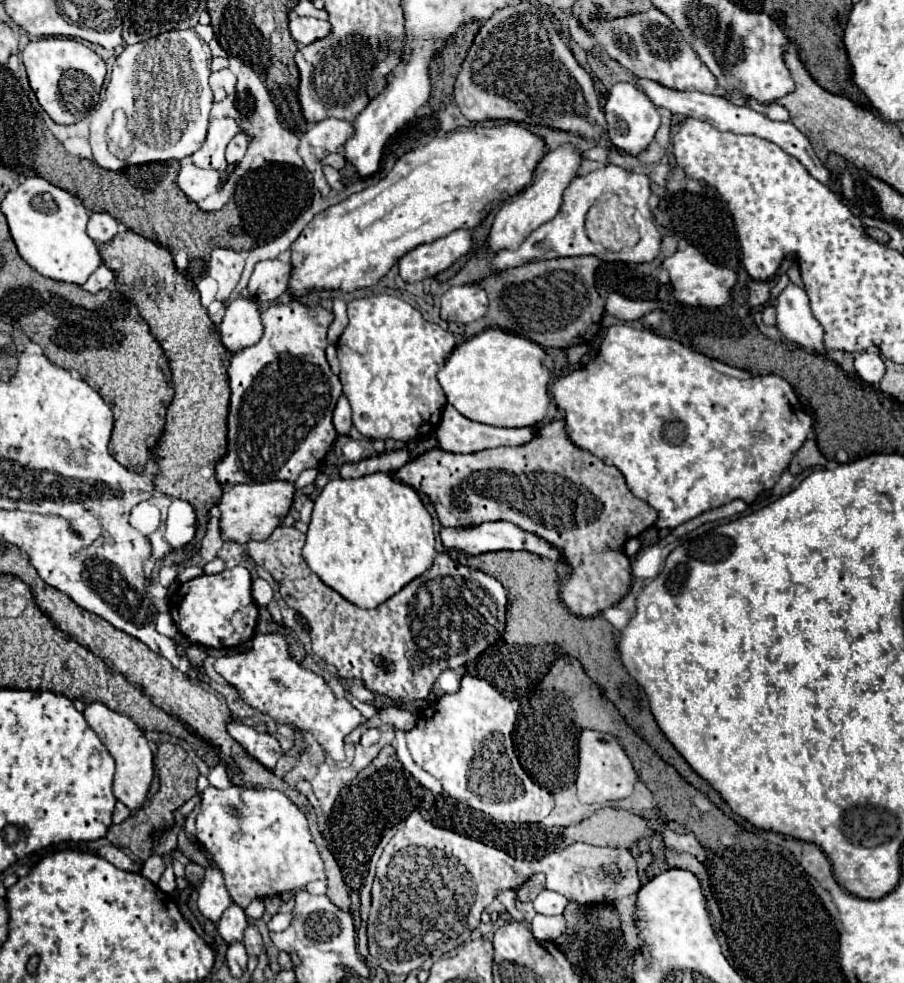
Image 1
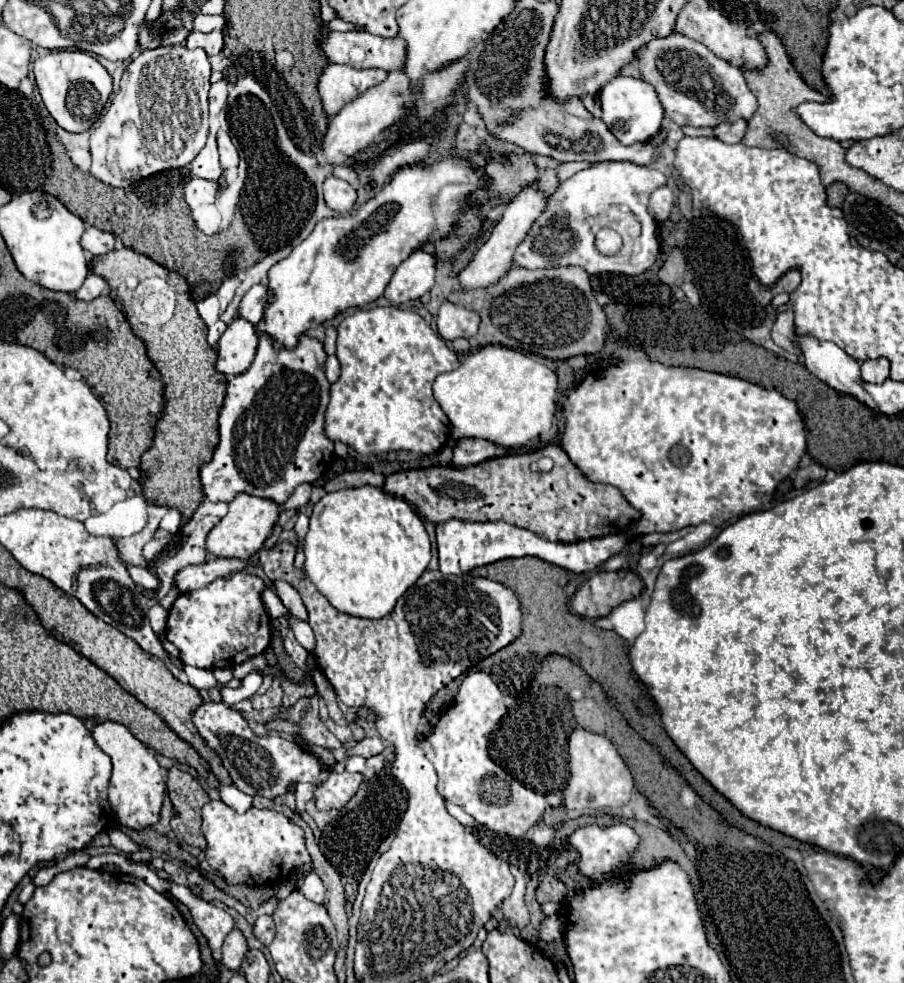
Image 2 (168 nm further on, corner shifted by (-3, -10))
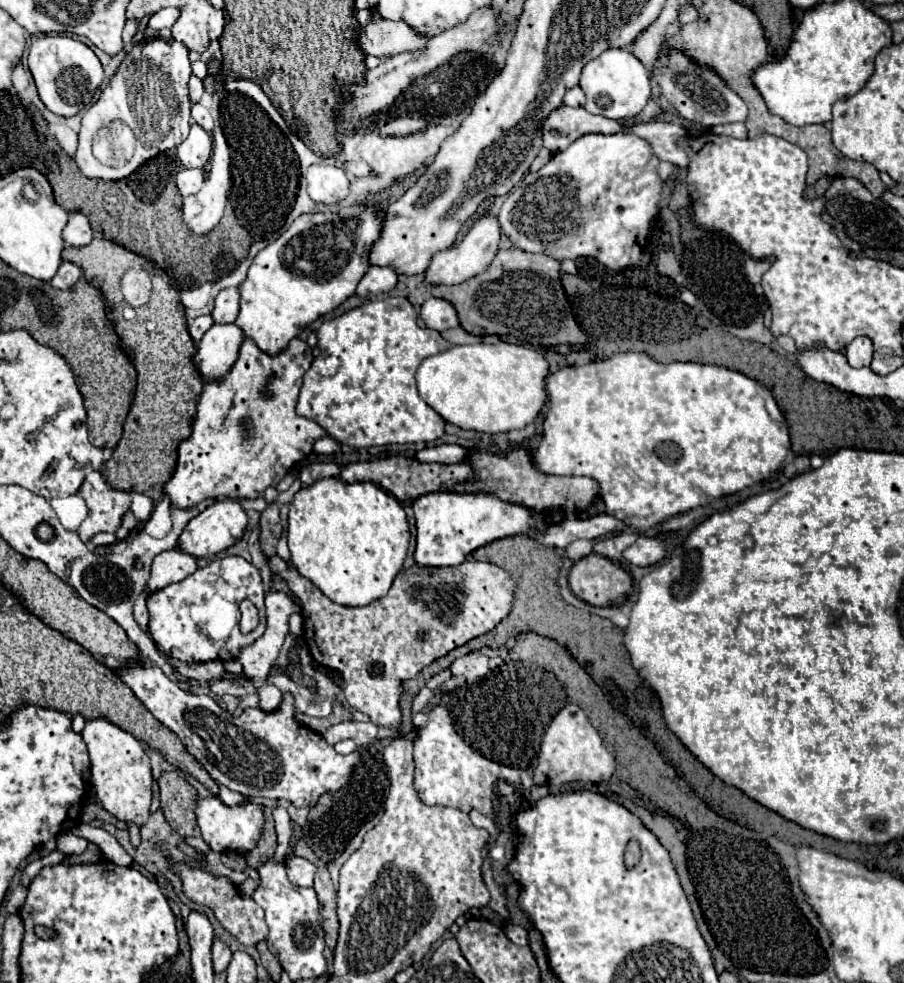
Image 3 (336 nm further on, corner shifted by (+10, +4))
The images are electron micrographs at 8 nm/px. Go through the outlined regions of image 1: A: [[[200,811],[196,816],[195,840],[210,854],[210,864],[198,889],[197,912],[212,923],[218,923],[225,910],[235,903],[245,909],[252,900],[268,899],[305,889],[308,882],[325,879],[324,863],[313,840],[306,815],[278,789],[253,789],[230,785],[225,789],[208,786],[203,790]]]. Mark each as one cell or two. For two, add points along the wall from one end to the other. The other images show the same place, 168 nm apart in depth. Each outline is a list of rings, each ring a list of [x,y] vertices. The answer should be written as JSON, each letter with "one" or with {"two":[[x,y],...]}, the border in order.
{"A":{"two":[[211,863],[221,872],[225,888],[233,902]]}}

